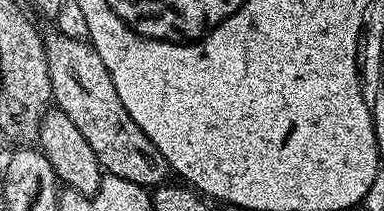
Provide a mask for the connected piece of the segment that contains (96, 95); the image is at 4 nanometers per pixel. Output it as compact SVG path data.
M54 32L52 36L45 37L45 54L53 91L52 104L62 109L67 119L79 127L83 139L91 143L91 151L95 151L102 170L108 176L127 179L146 187L166 184L171 177L167 159L163 159L159 147L147 139L139 123L135 123L127 107L123 107L123 99L119 99L119 91L115 91L111 75L107 67L103 67L103 59L99 59L88 40L71 39L59 32Z

